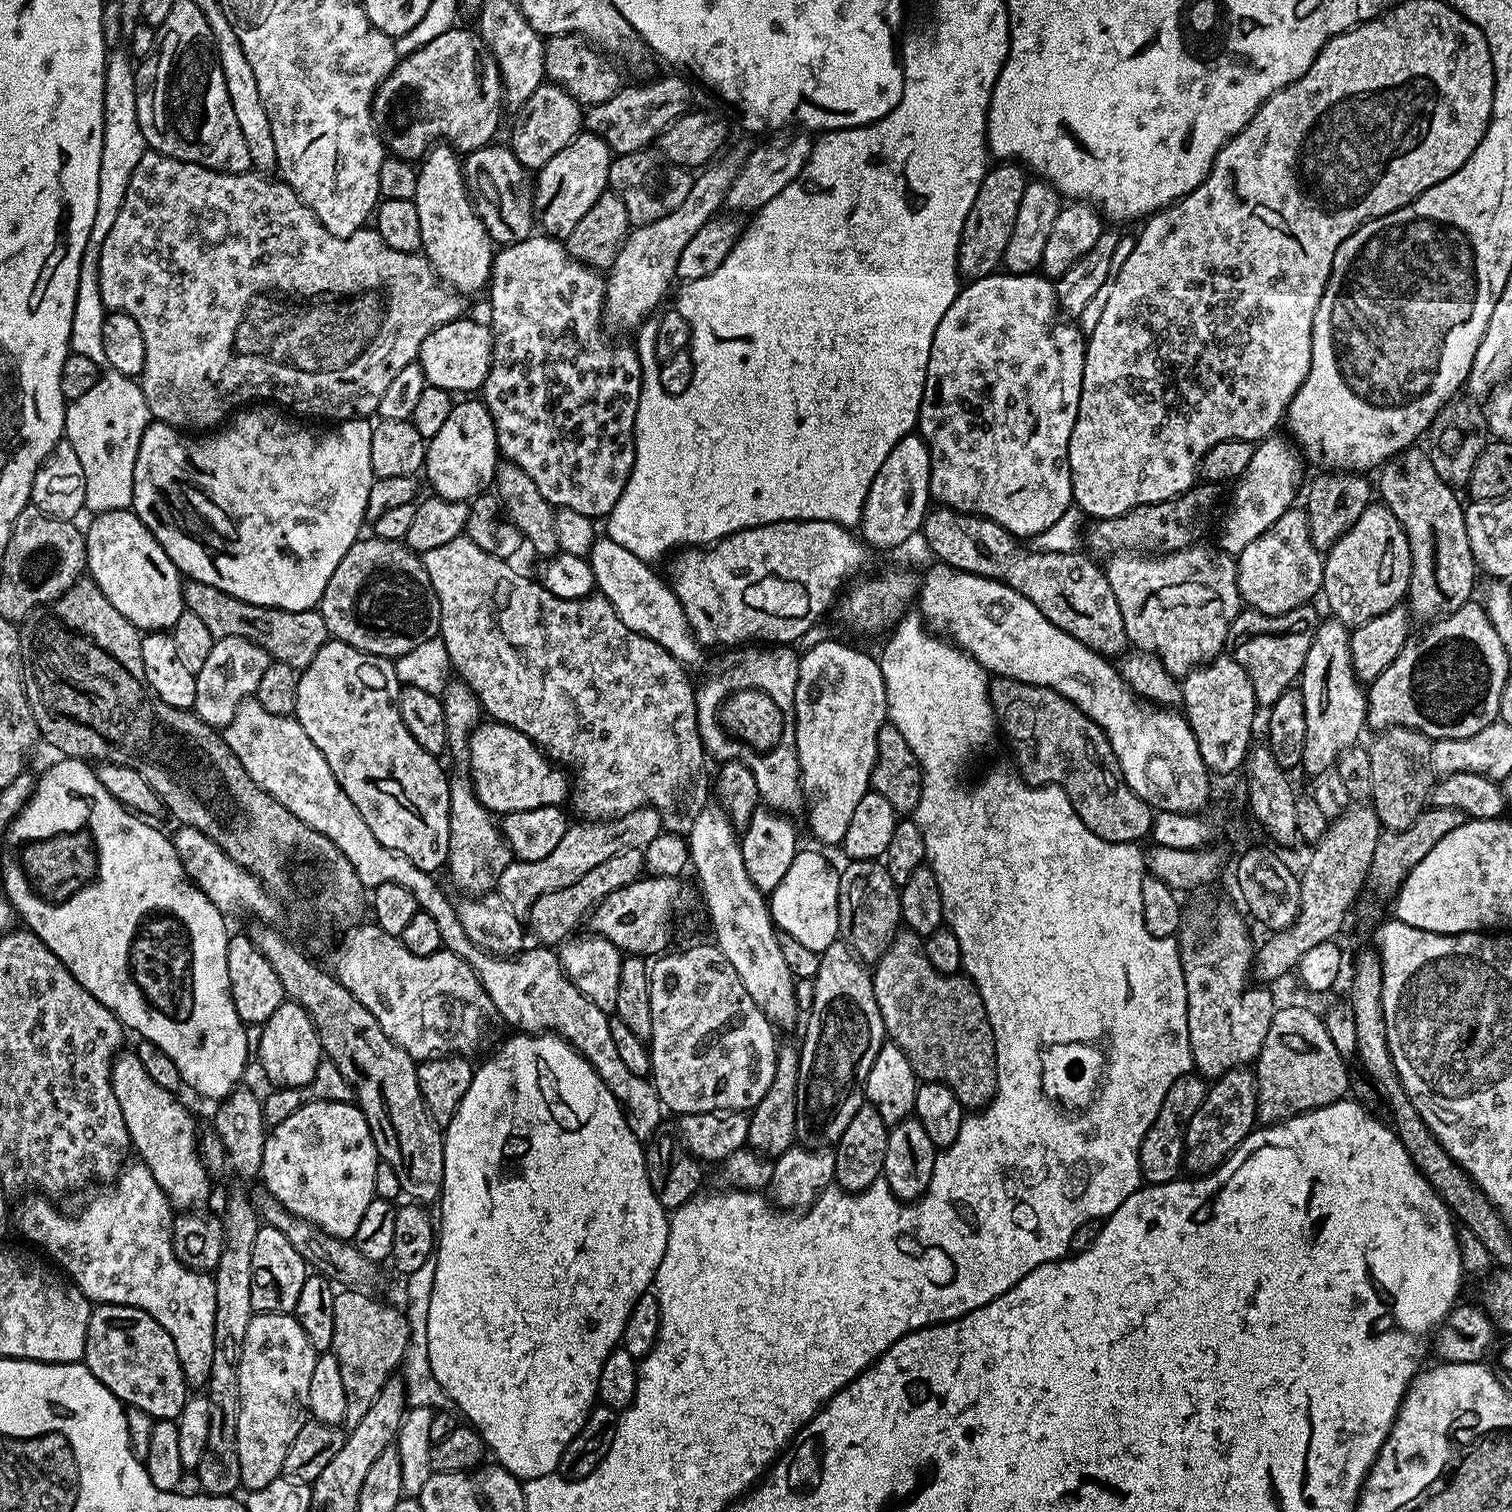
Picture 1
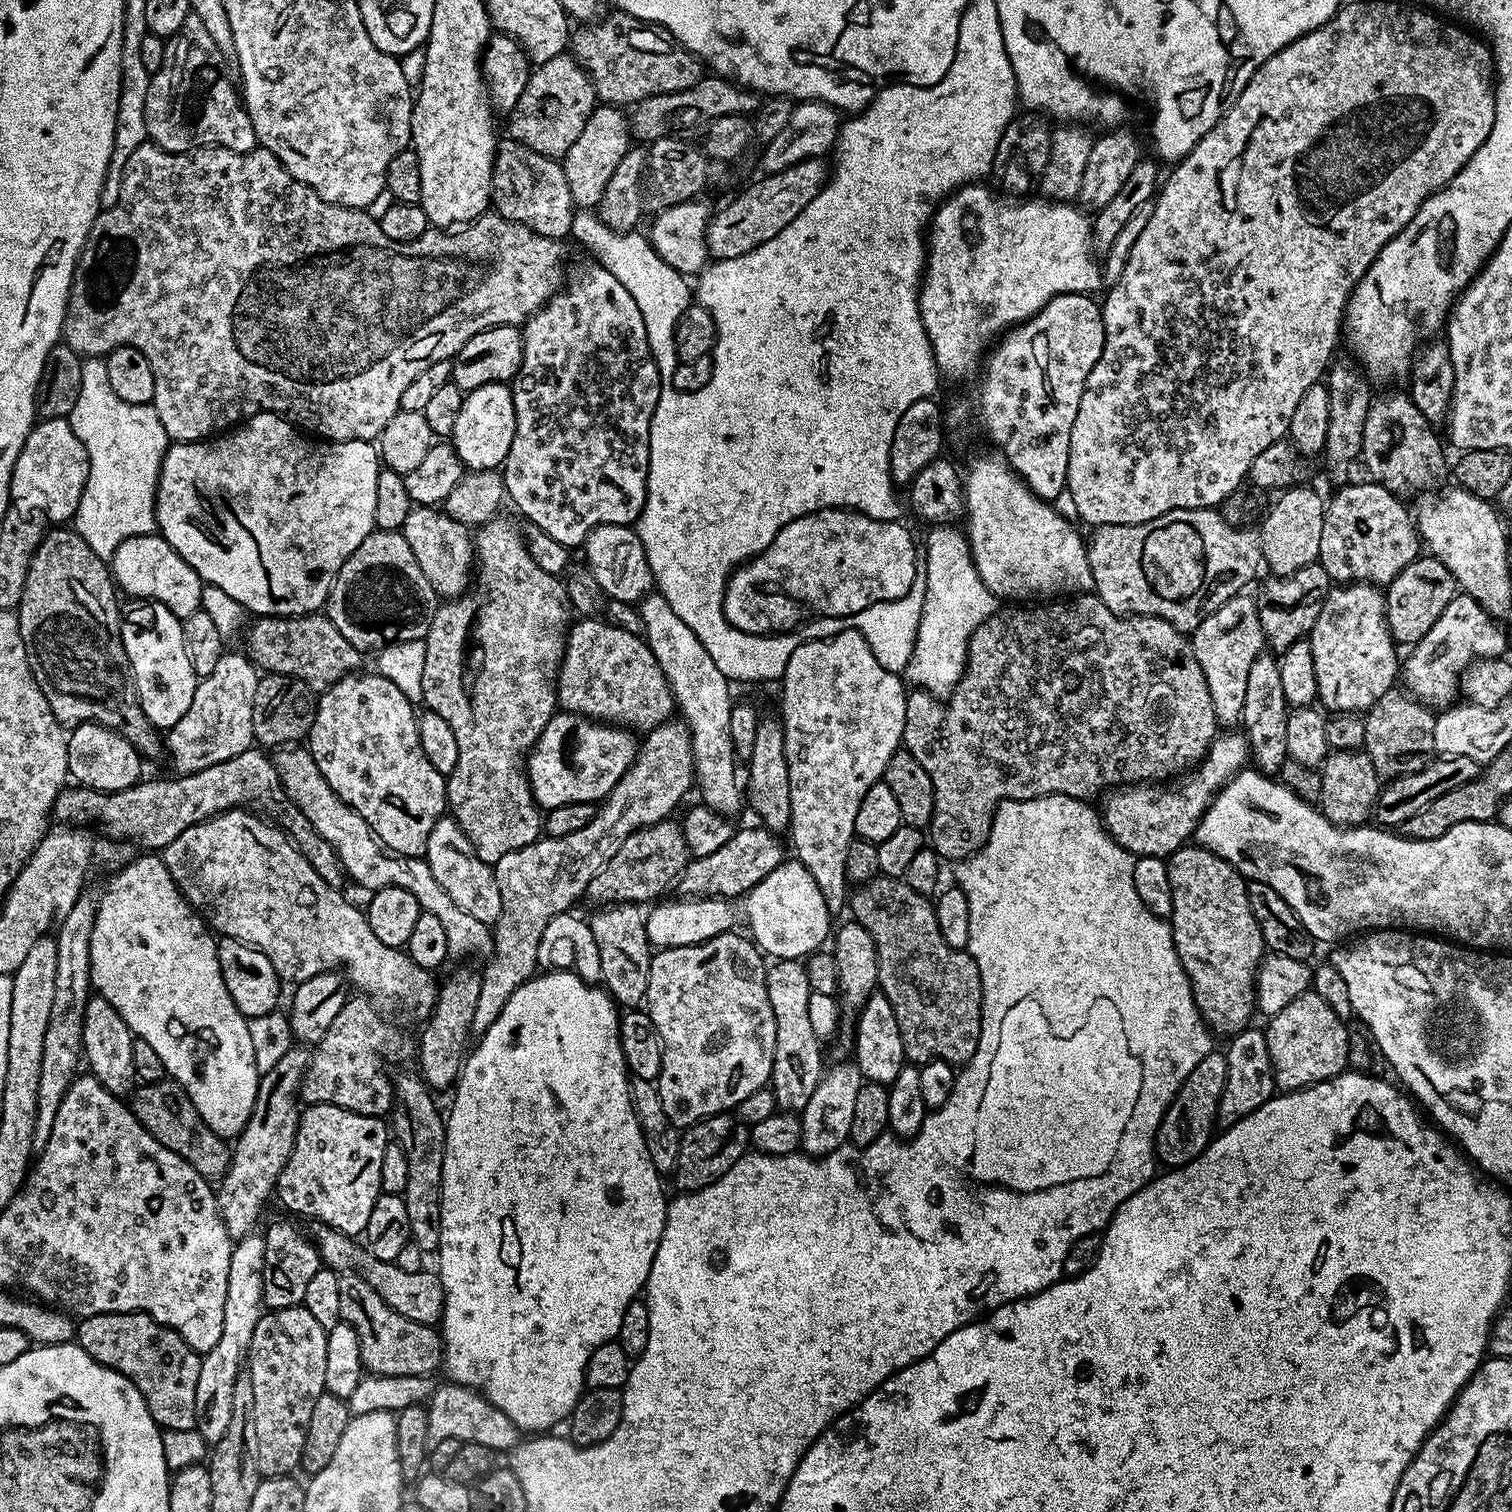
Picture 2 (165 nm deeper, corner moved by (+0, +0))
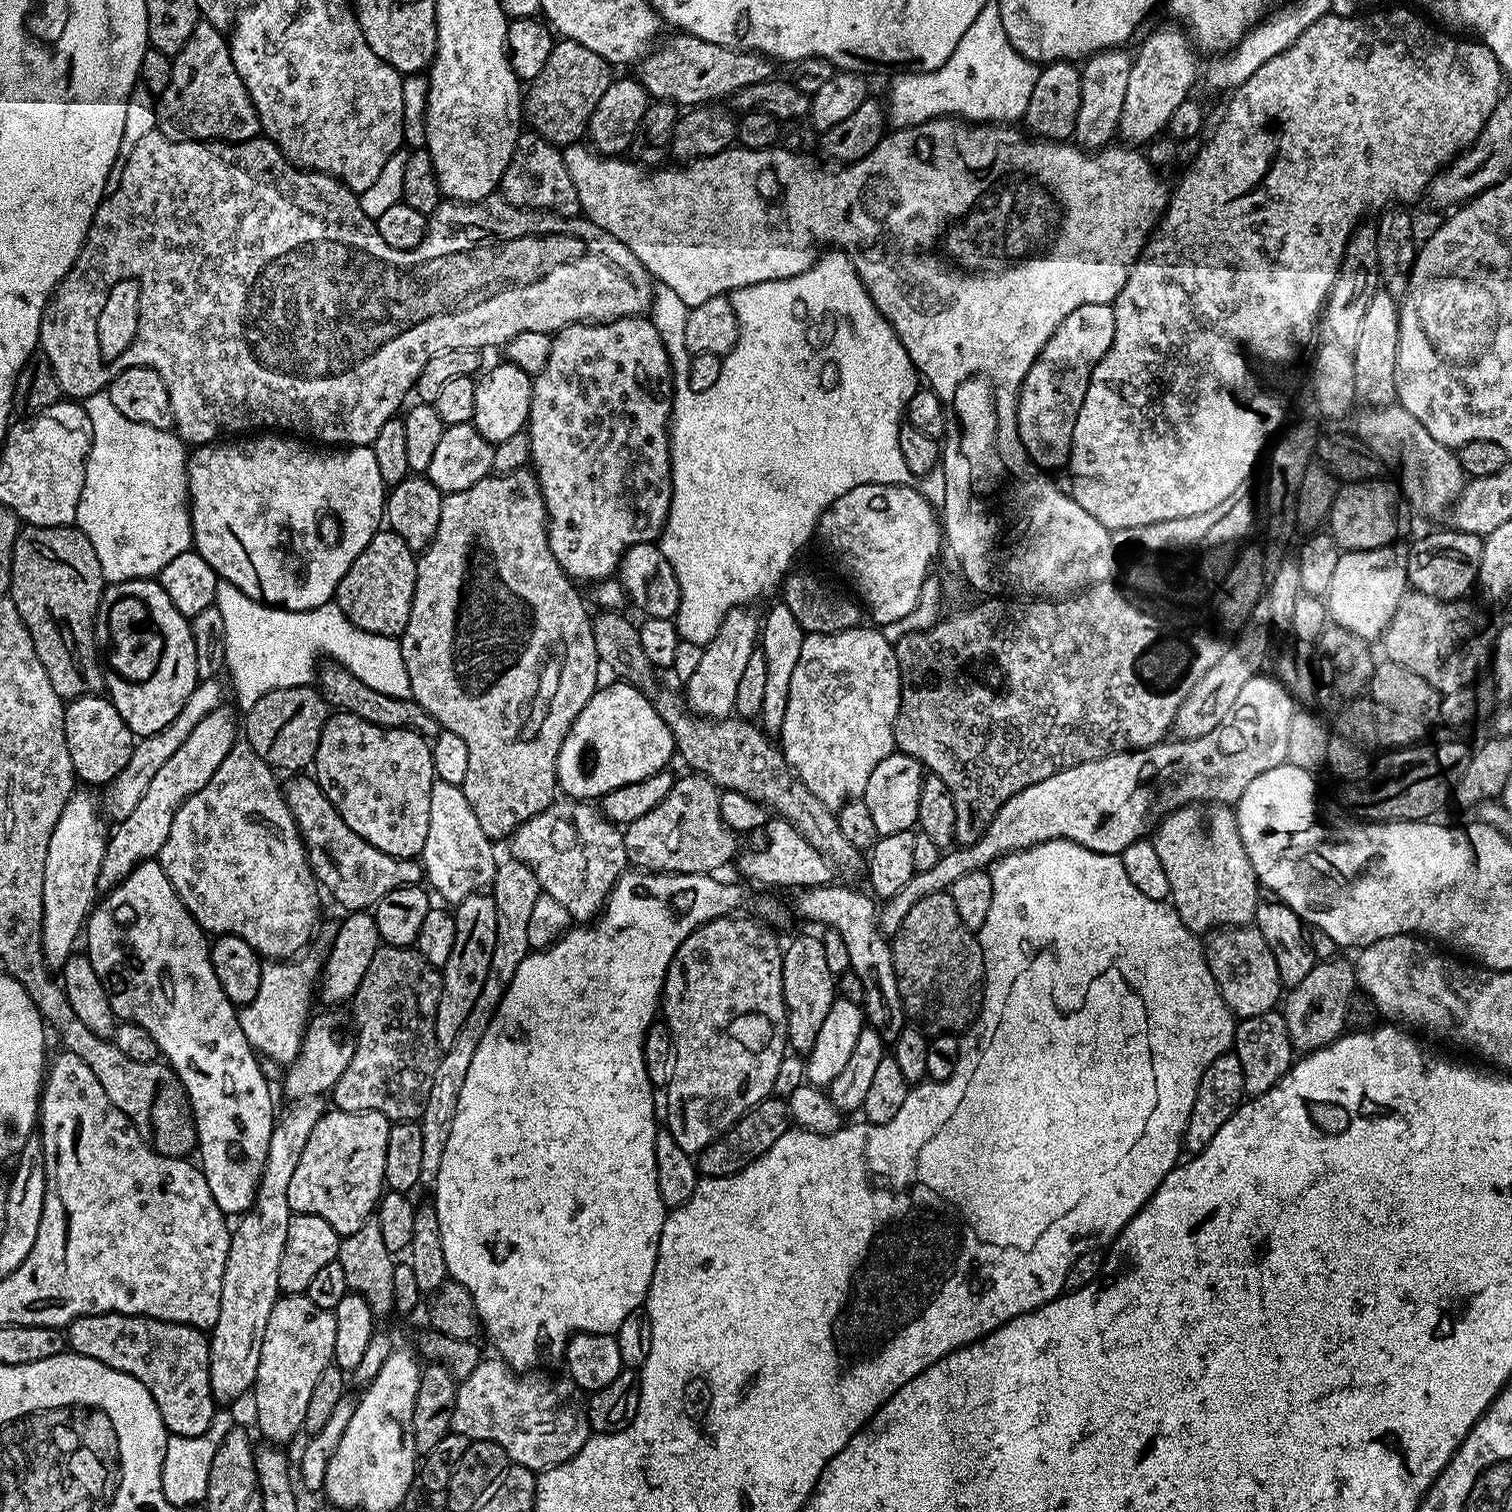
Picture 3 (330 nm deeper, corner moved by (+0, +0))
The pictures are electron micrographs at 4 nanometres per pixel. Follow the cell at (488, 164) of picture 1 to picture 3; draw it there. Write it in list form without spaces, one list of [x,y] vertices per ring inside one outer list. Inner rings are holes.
[[[531,130],[521,131],[516,139],[514,154],[500,180],[499,191],[504,199],[518,208],[543,210],[565,218],[575,217],[580,212],[578,190],[574,190],[574,182],[570,182],[570,170],[564,161],[563,151]]]

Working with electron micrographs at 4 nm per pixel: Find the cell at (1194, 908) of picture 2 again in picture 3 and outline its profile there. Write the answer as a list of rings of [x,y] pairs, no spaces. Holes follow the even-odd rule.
[[[1201,802],[1182,806],[1156,825],[1151,842],[1154,850],[1158,850],[1158,858],[1162,858],[1166,878],[1170,878],[1170,903],[1190,931],[1208,934],[1221,926],[1248,926],[1255,921],[1262,885],[1256,879],[1256,870],[1236,825],[1235,811],[1229,805]]]

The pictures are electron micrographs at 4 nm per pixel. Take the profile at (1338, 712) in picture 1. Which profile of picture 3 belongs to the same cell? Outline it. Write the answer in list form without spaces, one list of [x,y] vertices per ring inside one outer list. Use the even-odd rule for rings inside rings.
[[[1396,546],[1341,551],[1338,562],[1334,562],[1334,574],[1326,593],[1327,619],[1335,627],[1345,628],[1362,640],[1379,641],[1408,587],[1406,556]]]

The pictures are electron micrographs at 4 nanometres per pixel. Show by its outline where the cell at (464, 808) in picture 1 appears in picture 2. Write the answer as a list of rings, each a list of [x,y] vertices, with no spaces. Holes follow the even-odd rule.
[[[497,518],[488,521],[487,524],[479,525],[478,531],[480,533],[475,533],[474,536],[474,556],[478,561],[478,568],[480,564],[480,573],[475,573],[474,583],[467,592],[463,592],[462,595],[455,598],[448,598],[443,601],[437,607],[434,618],[430,622],[430,630],[425,634],[423,641],[426,646],[426,666],[422,669],[422,694],[424,695],[423,703],[426,705],[427,711],[438,714],[443,718],[443,720],[448,723],[450,730],[454,730],[454,739],[458,741],[458,766],[454,766],[454,770],[446,778],[446,808],[450,813],[451,819],[458,822],[458,826],[466,834],[466,838],[470,838],[470,846],[474,846],[474,854],[478,858],[482,858],[482,862],[487,864],[495,865],[498,863],[505,854],[510,854],[514,850],[522,850],[522,846],[530,846],[534,841],[541,839],[542,836],[542,812],[539,807],[537,807],[537,802],[534,797],[532,797],[532,788],[528,784],[528,773],[525,768],[526,764],[526,753],[531,749],[532,745],[535,744],[536,739],[542,734],[542,730],[546,730],[546,722],[550,722],[550,718],[555,716],[558,711],[558,701],[556,698],[556,673],[560,667],[560,660],[564,657],[564,645],[566,643],[566,637],[568,635],[568,630],[570,627],[570,619],[568,620],[568,612],[570,613],[570,601],[568,598],[568,591],[564,588],[564,580],[560,576],[552,576],[549,573],[542,570],[538,562],[534,562],[534,558],[530,556],[525,544],[524,537],[522,535],[521,529],[519,527],[515,528],[508,520],[503,520],[503,518]]]

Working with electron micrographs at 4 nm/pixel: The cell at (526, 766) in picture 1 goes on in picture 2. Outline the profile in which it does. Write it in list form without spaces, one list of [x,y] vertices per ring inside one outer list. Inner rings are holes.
[[[557,711],[550,722],[546,722],[546,730],[542,730],[526,756],[532,797],[544,810],[574,802],[596,804],[603,801],[612,793],[612,787],[620,781],[622,774],[626,774],[637,751],[638,740],[631,731],[593,722],[574,712]]]

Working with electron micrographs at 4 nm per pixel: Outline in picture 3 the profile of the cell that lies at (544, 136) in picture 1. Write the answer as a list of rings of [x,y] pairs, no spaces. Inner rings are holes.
[[[563,38],[557,39],[550,50],[550,58],[546,58],[546,66],[542,66],[542,74],[530,81],[526,95],[522,100],[522,112],[530,123],[531,131],[538,133],[544,140],[557,146],[571,146],[585,139],[588,123],[598,106],[602,94],[606,94],[606,86],[614,79],[613,65],[603,60],[594,50],[582,46],[582,42],[574,42]]]

